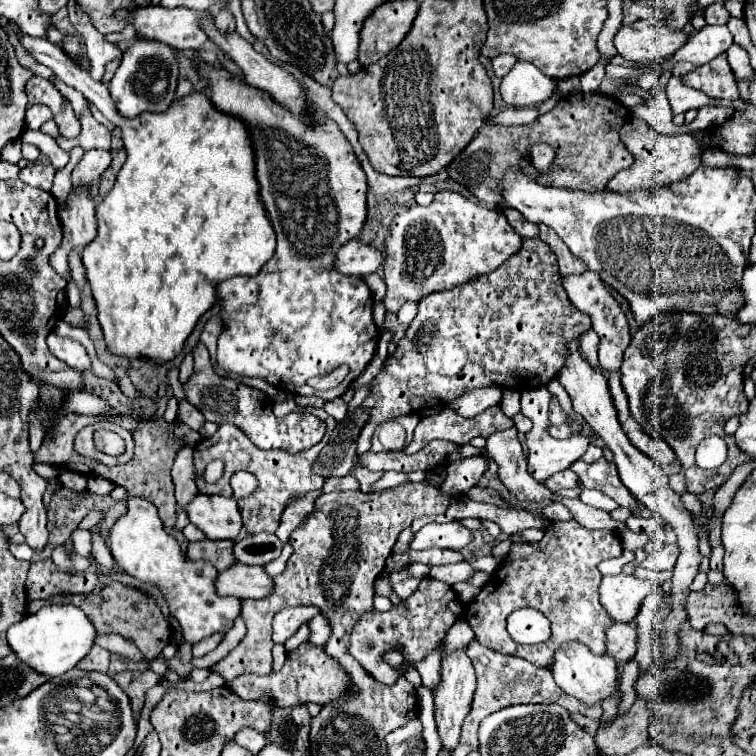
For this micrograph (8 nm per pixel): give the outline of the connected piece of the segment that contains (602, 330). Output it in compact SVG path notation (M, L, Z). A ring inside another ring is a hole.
M584 272L580 276L568 276L564 280L564 288L572 300L572 304L576 308L580 308L582 312L590 314L592 318L592 328L596 330L596 334L600 334L600 370L604 374L610 374L610 372L618 372L620 366L622 366L622 356L624 356L624 350L628 348L630 344L630 330L628 330L628 322L626 322L626 316L624 312L620 310L620 304L608 294L608 290L604 288L602 280L598 274L594 272Z

